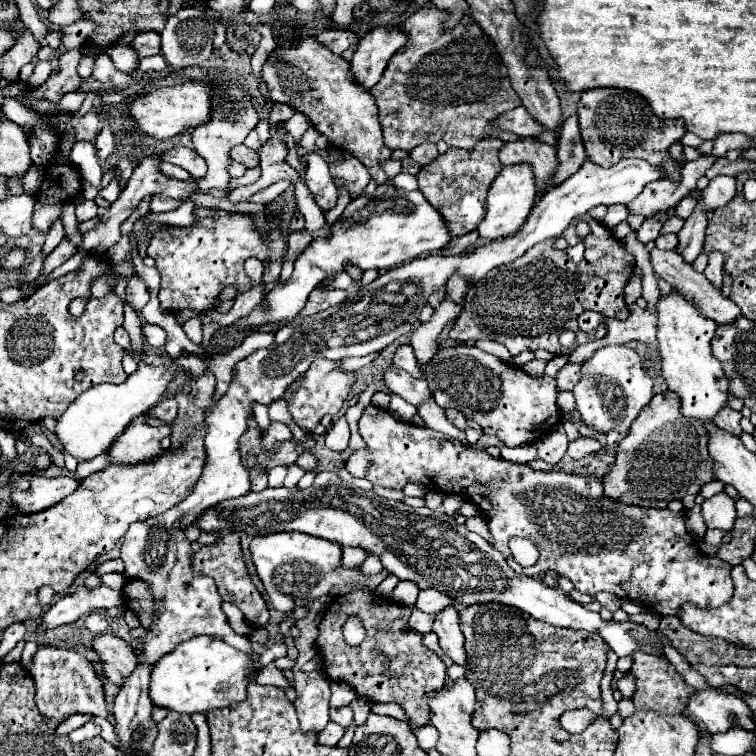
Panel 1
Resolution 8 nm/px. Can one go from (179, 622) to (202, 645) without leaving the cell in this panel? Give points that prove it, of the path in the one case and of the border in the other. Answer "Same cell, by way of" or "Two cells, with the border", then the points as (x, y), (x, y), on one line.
Two cells, with the border (154, 666), (159, 661), (159, 658), (172, 652), (178, 645), (202, 635), (222, 640), (239, 650), (239, 652), (253, 653)

